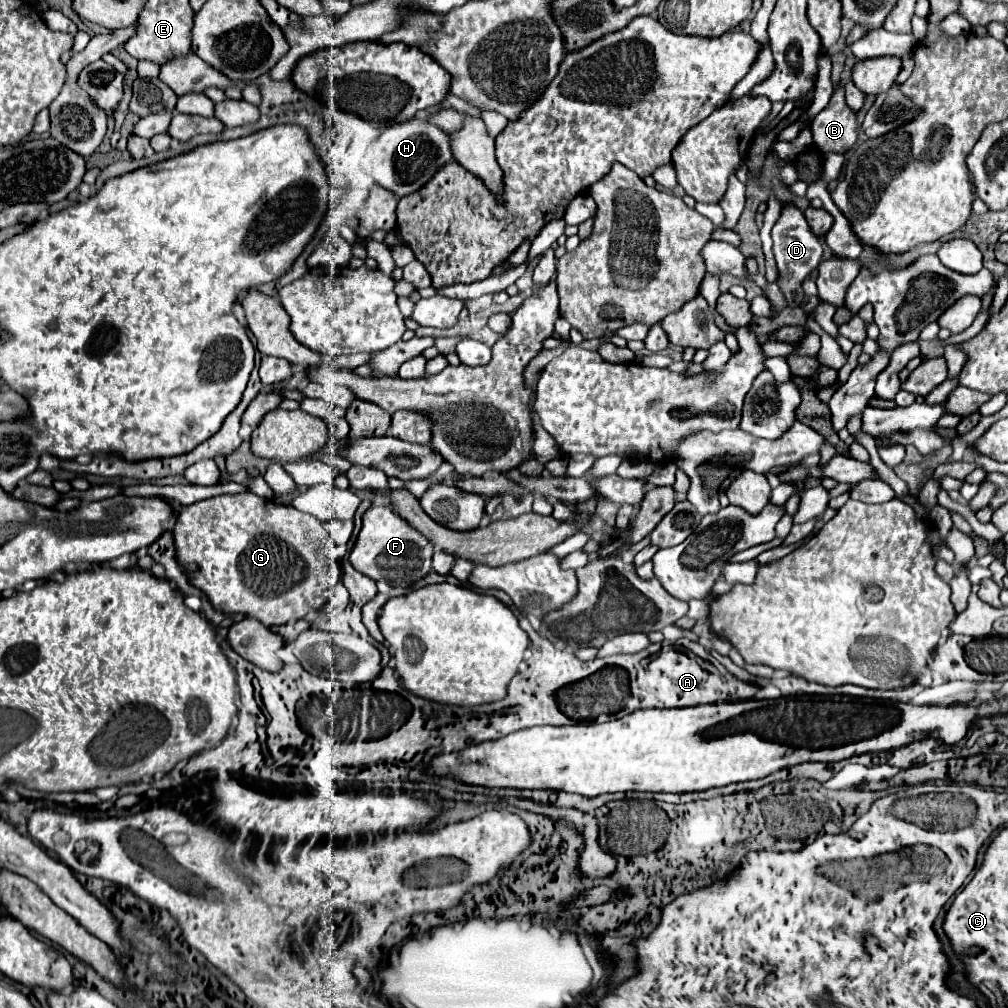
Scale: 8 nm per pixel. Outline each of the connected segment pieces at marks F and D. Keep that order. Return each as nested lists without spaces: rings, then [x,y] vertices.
[[[370,506],[362,518],[362,530],[350,552],[350,564],[376,582],[388,580],[392,586],[408,588],[430,572],[432,554],[434,546],[420,532],[398,518],[390,506]]]
[[[786,204],[782,208],[782,214],[772,228],[772,240],[774,240],[772,252],[778,264],[778,286],[784,292],[788,306],[800,306],[804,300],[802,280],[822,262],[822,242],[818,236],[814,236],[814,232],[810,232],[804,212],[794,204]]]

